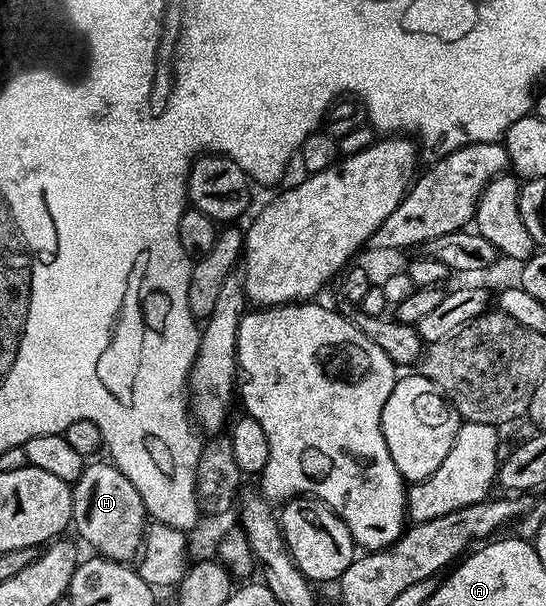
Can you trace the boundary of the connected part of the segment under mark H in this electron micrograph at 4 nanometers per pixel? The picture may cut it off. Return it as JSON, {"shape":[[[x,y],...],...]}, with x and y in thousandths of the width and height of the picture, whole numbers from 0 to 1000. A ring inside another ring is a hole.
{"shape":[[[170,761],[158,769],[158,774],[152,782],[143,787],[139,797],[132,799],[130,809],[134,814],[132,827],[132,868],[134,873],[145,880],[147,886],[170,906],[179,917],[185,917],[192,922],[211,924],[214,927],[236,929],[242,927],[256,911],[258,894],[264,889],[266,871],[271,861],[271,843],[262,833],[262,827],[255,820],[255,814],[247,807],[247,800],[240,800],[240,794],[233,794],[233,787],[225,787],[225,781],[218,776],[216,771],[207,769],[205,762],[190,761],[192,764],[178,764],[185,761]]]}

